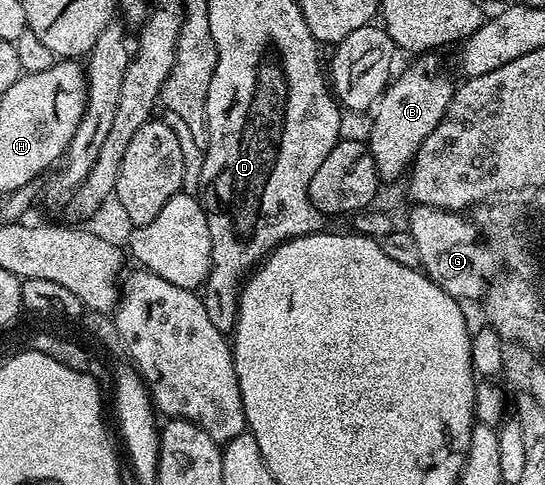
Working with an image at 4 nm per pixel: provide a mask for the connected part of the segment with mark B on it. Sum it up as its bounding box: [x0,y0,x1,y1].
[366,53,456,180]

